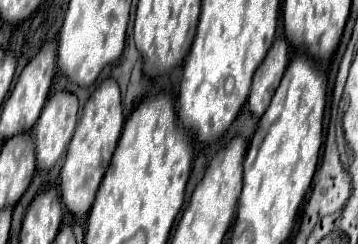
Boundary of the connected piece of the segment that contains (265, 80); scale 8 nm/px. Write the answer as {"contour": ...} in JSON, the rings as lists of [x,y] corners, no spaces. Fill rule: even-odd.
{"contour":[[[285,36],[275,38],[271,50],[267,52],[265,60],[257,68],[251,84],[251,94],[249,94],[249,110],[253,112],[255,118],[263,116],[263,110],[267,108],[267,102],[271,100],[271,94],[281,82],[281,76],[289,64],[289,42]]]}

